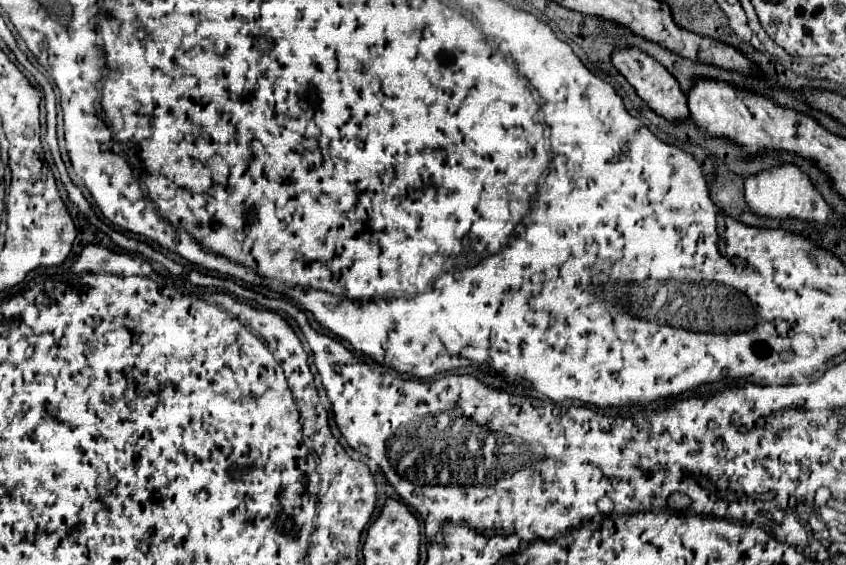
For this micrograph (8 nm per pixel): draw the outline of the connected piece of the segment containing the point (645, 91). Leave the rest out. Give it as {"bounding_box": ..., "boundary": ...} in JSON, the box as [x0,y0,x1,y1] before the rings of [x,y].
{"bounding_box":[612,47,690,123],"boundary":[[[634,47],[632,49],[618,49],[614,55],[612,55],[612,63],[614,67],[620,71],[620,75],[626,77],[626,81],[636,89],[638,97],[642,101],[646,101],[646,105],[660,117],[664,117],[666,121],[672,121],[672,123],[682,123],[682,121],[688,121],[690,117],[690,111],[688,111],[688,101],[686,101],[686,95],[682,93],[680,85],[676,83],[676,79],[672,79],[672,75],[660,67],[660,63],[656,63],[652,57],[636,51]]]}

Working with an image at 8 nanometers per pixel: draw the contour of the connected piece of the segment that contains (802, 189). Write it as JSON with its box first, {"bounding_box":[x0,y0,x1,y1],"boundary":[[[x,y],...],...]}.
{"bounding_box":[744,165,830,225],"boundary":[[[784,165],[776,169],[762,171],[752,175],[744,181],[744,199],[748,209],[756,217],[770,217],[770,219],[798,219],[798,221],[814,221],[826,225],[830,219],[830,207],[824,203],[822,195],[814,189],[808,175],[804,175],[794,165]]]}

